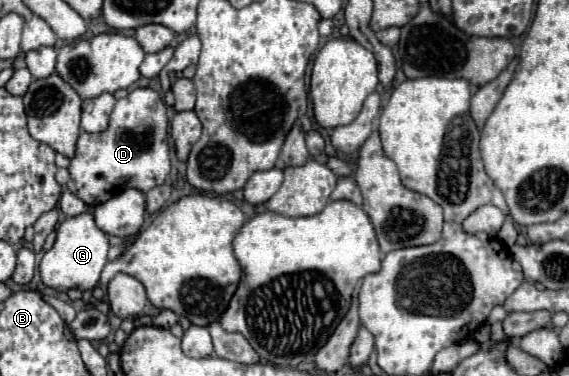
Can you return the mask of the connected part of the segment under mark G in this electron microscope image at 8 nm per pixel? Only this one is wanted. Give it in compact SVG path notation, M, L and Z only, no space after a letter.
M85 212L81 216L65 218L65 222L57 228L57 238L51 250L47 250L39 264L39 274L45 286L67 292L71 288L77 290L93 290L99 282L99 274L107 264L109 238L95 226L93 214Z

